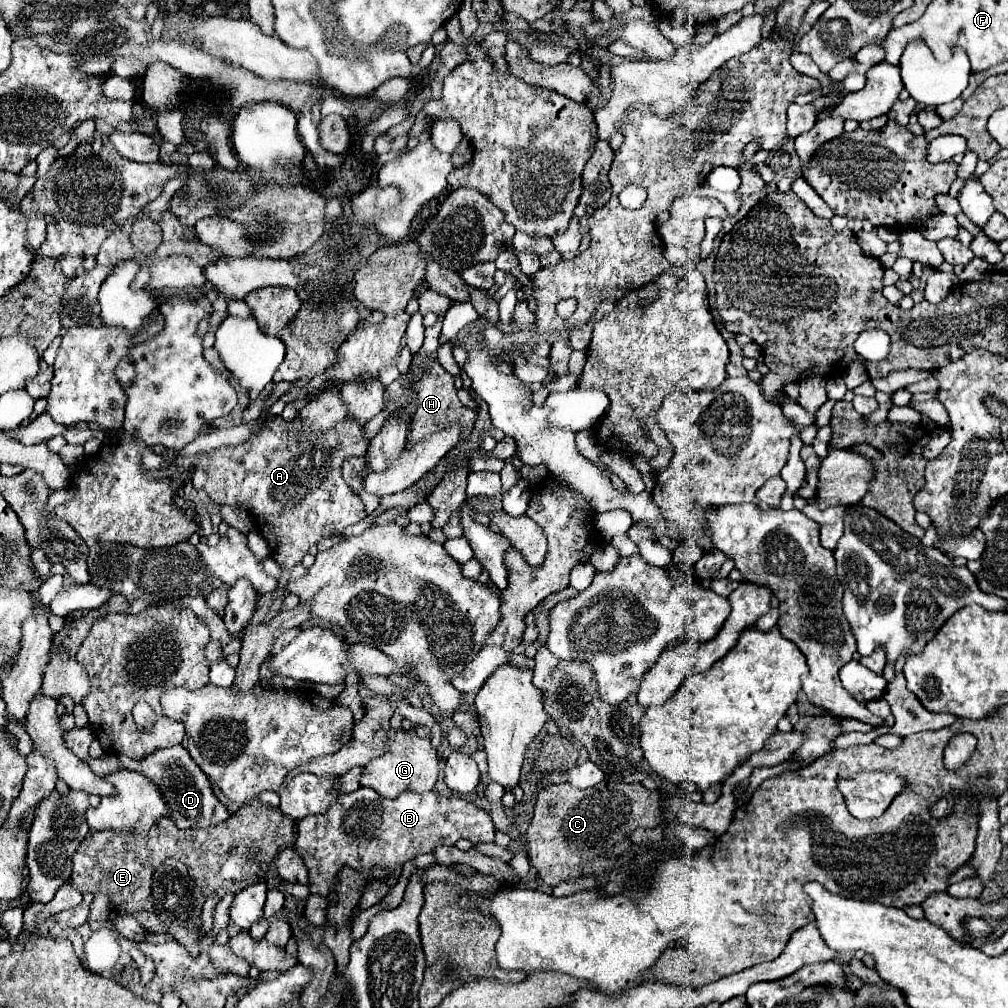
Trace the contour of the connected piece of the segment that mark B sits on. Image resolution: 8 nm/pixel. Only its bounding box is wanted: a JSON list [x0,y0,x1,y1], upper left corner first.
[296,787,494,897]

